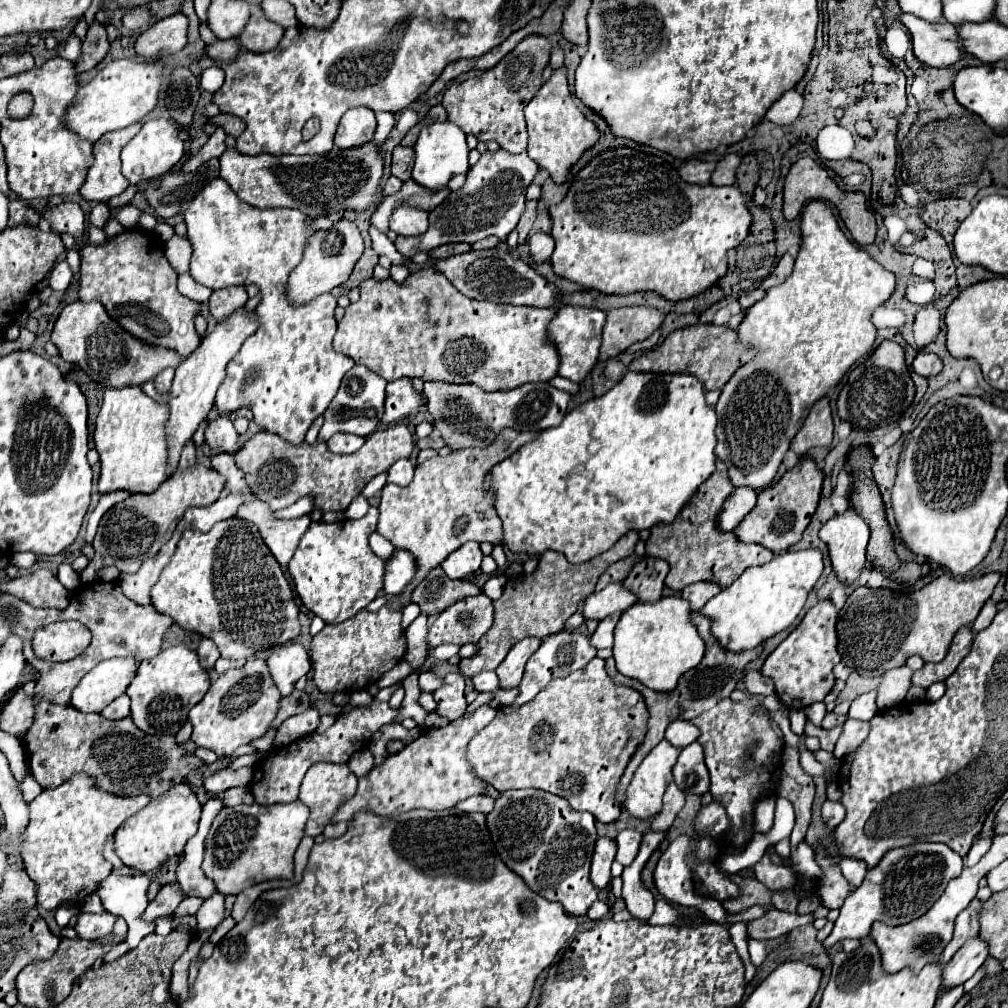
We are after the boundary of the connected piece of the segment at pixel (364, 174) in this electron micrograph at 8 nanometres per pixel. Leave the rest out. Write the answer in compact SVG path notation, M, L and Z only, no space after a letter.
M373 140L347 150L335 146L323 156L247 156L227 148L219 162L221 178L243 202L255 208L295 208L311 218L345 210L365 212L375 200L383 174L383 154Z

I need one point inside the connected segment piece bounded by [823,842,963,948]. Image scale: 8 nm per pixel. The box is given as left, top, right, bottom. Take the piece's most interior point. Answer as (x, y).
(905, 885)

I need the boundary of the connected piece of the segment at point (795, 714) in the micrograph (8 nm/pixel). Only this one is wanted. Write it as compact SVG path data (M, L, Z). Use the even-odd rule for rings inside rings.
M791 710L789 720L791 720L791 730L801 736L805 730L805 724L807 724L807 716L803 714L803 710Z

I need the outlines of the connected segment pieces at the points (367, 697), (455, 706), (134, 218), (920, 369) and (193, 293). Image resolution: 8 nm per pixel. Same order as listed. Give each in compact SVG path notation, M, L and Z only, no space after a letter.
M357 690L351 694L351 706L359 708L359 706L369 706L373 702L373 696L369 694L369 690Z
M445 676L443 684L433 692L437 702L437 714L447 720L457 720L467 708L465 702L465 678L463 676Z
M123 206L119 212L117 212L117 220L125 226L125 228L133 228L137 222L139 222L139 216L141 216L141 210L135 208L135 206Z
M919 352L917 358L913 360L913 370L925 378L937 376L943 370L943 362L939 360L937 354L927 354L927 352Z
M189 272L179 274L179 278L177 278L177 288L179 288L181 294L185 294L187 298L191 298L191 300L195 300L195 302L199 302L199 304L205 304L205 302L209 300L209 296L213 294L211 288L205 288L205 286L201 286L199 282L195 282Z

